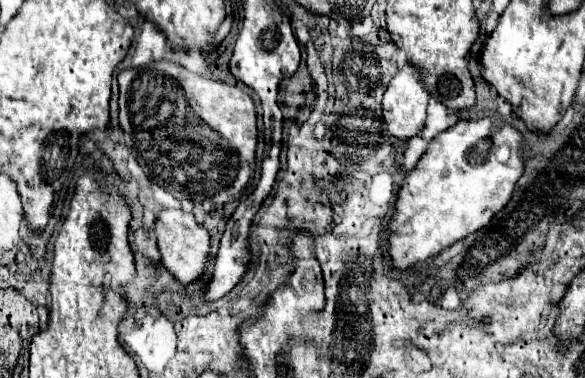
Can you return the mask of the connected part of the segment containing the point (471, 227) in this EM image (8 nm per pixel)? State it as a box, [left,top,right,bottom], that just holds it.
[388,118,526,270]

